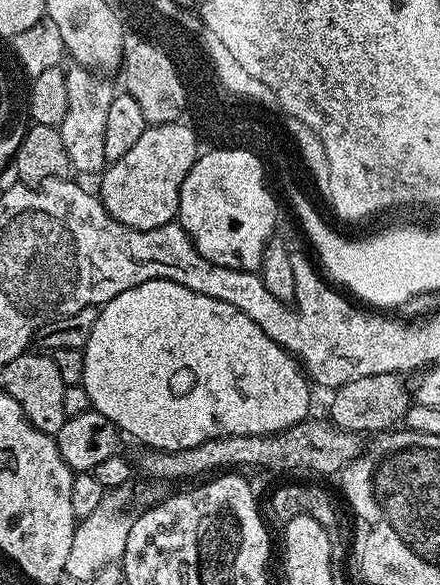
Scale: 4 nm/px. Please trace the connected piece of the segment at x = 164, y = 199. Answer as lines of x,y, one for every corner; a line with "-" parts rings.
184,121
149,125
126,157
107,164
98,198
114,221
139,231
158,229
177,218
180,190
197,158
196,135

